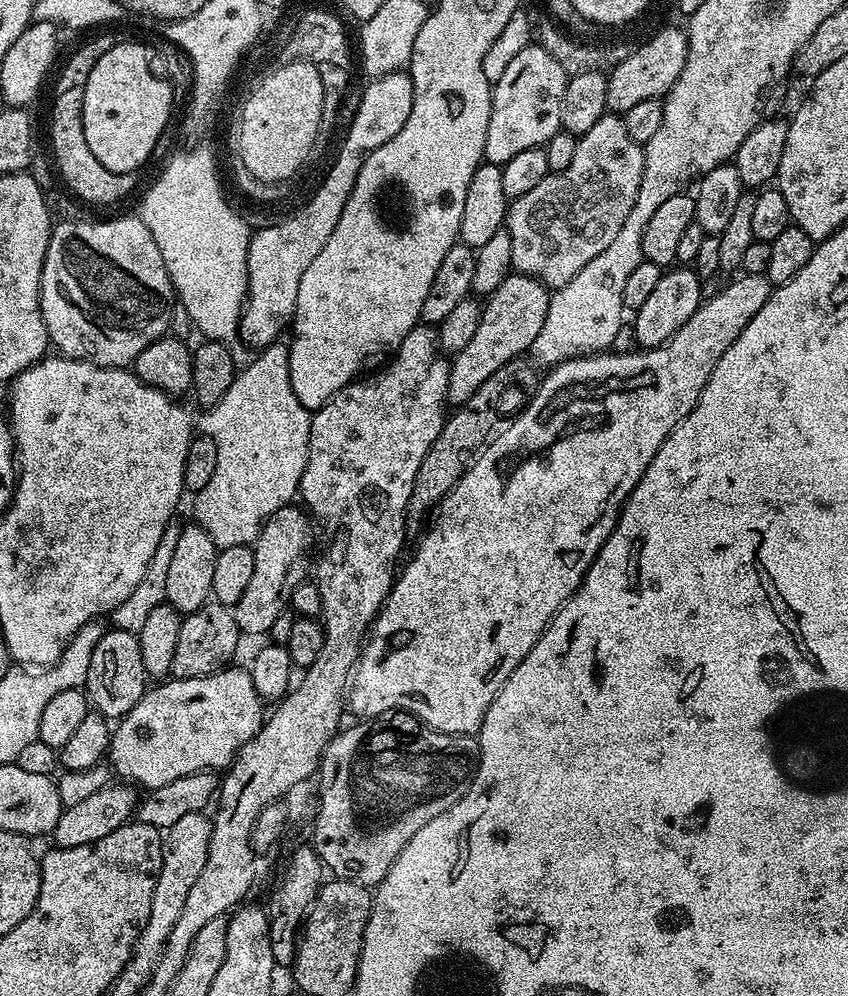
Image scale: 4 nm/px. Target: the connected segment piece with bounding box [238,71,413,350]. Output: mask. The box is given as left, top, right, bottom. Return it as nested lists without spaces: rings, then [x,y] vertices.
[[[394,72],[379,76],[369,84],[366,90],[363,89],[361,102],[349,119],[328,183],[316,195],[311,207],[288,224],[268,222],[265,228],[257,232],[255,229],[251,233],[248,242],[248,298],[244,301],[244,312],[240,316],[238,336],[253,350],[264,349],[279,341],[283,332],[285,335],[296,315],[302,274],[306,274],[310,262],[318,258],[318,250],[330,242],[330,234],[334,234],[334,226],[338,226],[338,218],[342,218],[342,210],[346,210],[350,190],[354,190],[354,182],[358,178],[365,153],[384,145],[398,134],[410,116],[410,107],[413,106],[411,75]]]

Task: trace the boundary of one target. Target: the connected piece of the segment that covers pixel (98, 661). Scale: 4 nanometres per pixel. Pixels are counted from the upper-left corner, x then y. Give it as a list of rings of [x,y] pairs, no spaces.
[[[115,627],[105,631],[98,646],[94,646],[94,654],[90,658],[86,695],[91,707],[109,718],[124,717],[142,699],[149,680],[142,666],[139,635]]]

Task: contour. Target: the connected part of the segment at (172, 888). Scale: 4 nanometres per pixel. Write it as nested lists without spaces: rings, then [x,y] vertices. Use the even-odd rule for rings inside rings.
[[[204,812],[190,813],[179,818],[163,833],[164,849],[162,850],[162,870],[158,874],[158,882],[154,886],[154,902],[150,902],[151,923],[140,932],[136,941],[135,955],[155,958],[164,948],[165,933],[163,927],[155,924],[174,922],[178,914],[182,914],[182,906],[198,882],[198,874],[202,874],[202,866],[206,866],[206,854],[210,850],[212,822]]]

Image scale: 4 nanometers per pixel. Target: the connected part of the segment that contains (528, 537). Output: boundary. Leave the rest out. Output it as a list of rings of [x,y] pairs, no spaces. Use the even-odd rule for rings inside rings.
[[[740,274],[737,280],[730,281],[721,292],[714,293],[709,300],[707,297],[700,308],[690,314],[687,322],[661,348],[646,348],[635,350],[636,352],[605,350],[590,356],[575,356],[572,360],[555,365],[549,371],[552,373],[545,380],[543,377],[539,381],[535,389],[537,392],[533,396],[531,393],[520,415],[480,452],[484,460],[477,455],[475,458],[480,462],[477,464],[473,459],[471,464],[476,468],[476,472],[472,472],[468,480],[461,478],[464,484],[459,481],[453,486],[456,496],[445,496],[440,501],[438,506],[444,509],[444,520],[436,516],[431,521],[432,527],[423,533],[428,540],[423,536],[419,537],[412,561],[405,568],[403,565],[393,583],[391,594],[380,608],[366,637],[364,646],[368,650],[368,656],[384,656],[384,660],[392,660],[392,668],[396,668],[396,680],[404,680],[404,684],[408,684],[408,692],[412,692],[412,696],[408,696],[408,704],[412,704],[412,715],[419,716],[427,727],[436,728],[439,732],[449,732],[455,736],[479,733],[486,710],[506,682],[506,678],[514,674],[522,658],[530,654],[530,650],[556,617],[556,613],[564,607],[564,603],[575,594],[576,588],[584,581],[588,567],[594,562],[608,535],[615,530],[616,522],[620,518],[620,509],[628,501],[634,486],[638,486],[646,466],[650,466],[654,454],[658,454],[662,442],[666,442],[666,438],[682,422],[682,418],[686,418],[686,414],[694,410],[710,374],[714,374],[714,366],[718,366],[718,358],[722,358],[722,354],[726,354],[738,334],[746,330],[750,318],[754,318],[754,314],[758,314],[758,310],[766,306],[773,291],[774,285],[768,281],[767,275]]]

